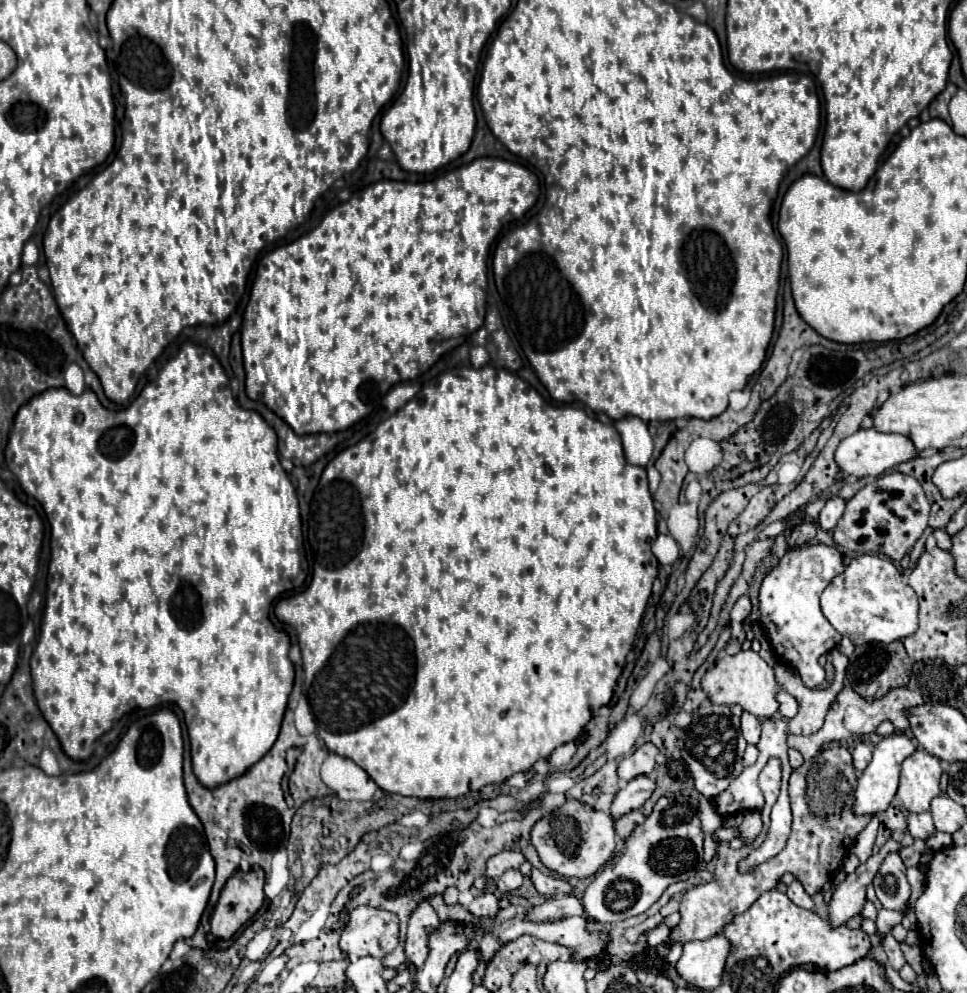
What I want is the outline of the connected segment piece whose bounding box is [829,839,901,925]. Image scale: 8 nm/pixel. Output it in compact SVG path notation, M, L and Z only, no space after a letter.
M889 839L877 855L871 855L863 865L859 865L851 875L847 875L847 879L835 889L833 899L829 903L829 921L833 925L845 925L849 917L859 915L863 905L865 905L865 887L873 881L873 877L877 875L883 859L889 853L897 853L901 849L899 841Z

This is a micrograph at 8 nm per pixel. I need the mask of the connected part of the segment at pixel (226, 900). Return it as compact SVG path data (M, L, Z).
M253 867L249 873L237 871L225 883L211 917L211 933L219 939L231 939L263 905L265 873Z

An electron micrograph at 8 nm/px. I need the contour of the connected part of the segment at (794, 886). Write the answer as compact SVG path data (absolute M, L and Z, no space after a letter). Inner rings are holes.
M793 881L789 887L787 887L787 897L797 905L797 907L801 907L801 909L809 909L809 911L813 911L813 899L805 893L805 889L801 887L801 883L799 881Z

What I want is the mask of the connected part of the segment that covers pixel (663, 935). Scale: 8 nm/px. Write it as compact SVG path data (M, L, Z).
M659 925L657 929L649 931L649 933L647 933L647 943L649 943L649 947L661 945L661 943L669 937L669 933L671 933L671 929L669 929L667 925Z

